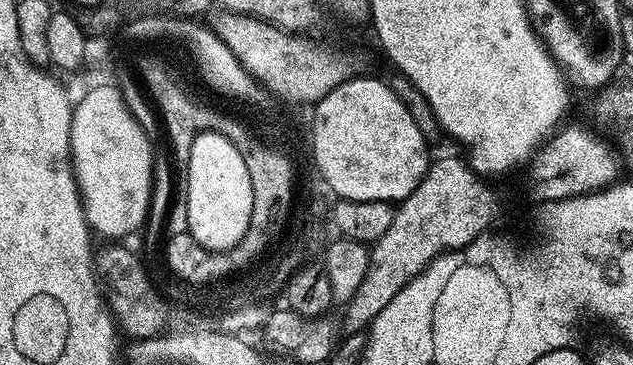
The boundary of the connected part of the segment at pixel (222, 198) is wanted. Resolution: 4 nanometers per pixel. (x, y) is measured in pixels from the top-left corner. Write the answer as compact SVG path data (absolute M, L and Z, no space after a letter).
M220 133L200 134L192 145L187 171L188 229L193 239L215 253L225 253L243 238L251 225L253 183L249 183L249 167L241 159L241 151Z

